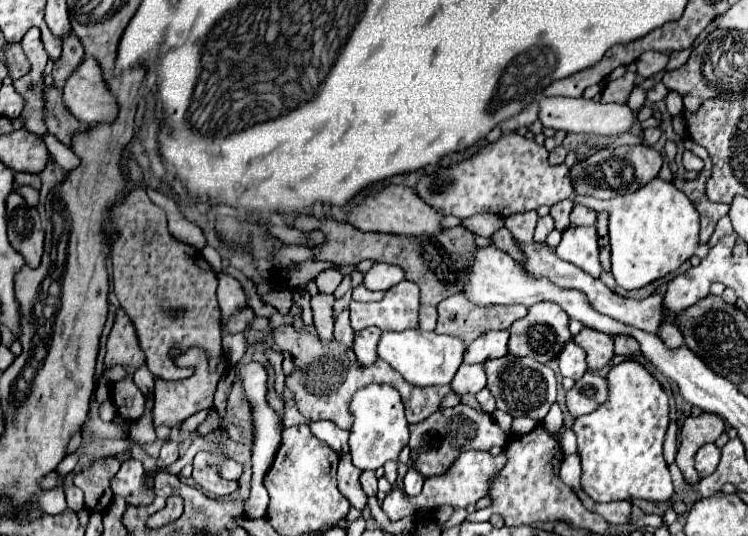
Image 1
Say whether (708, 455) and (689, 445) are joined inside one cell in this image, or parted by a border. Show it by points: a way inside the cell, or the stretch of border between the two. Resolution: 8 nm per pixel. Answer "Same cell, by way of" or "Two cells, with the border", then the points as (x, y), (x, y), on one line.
Two cells, with the border (700, 479), (695, 470), (695, 456), (701, 446), (715, 443)

